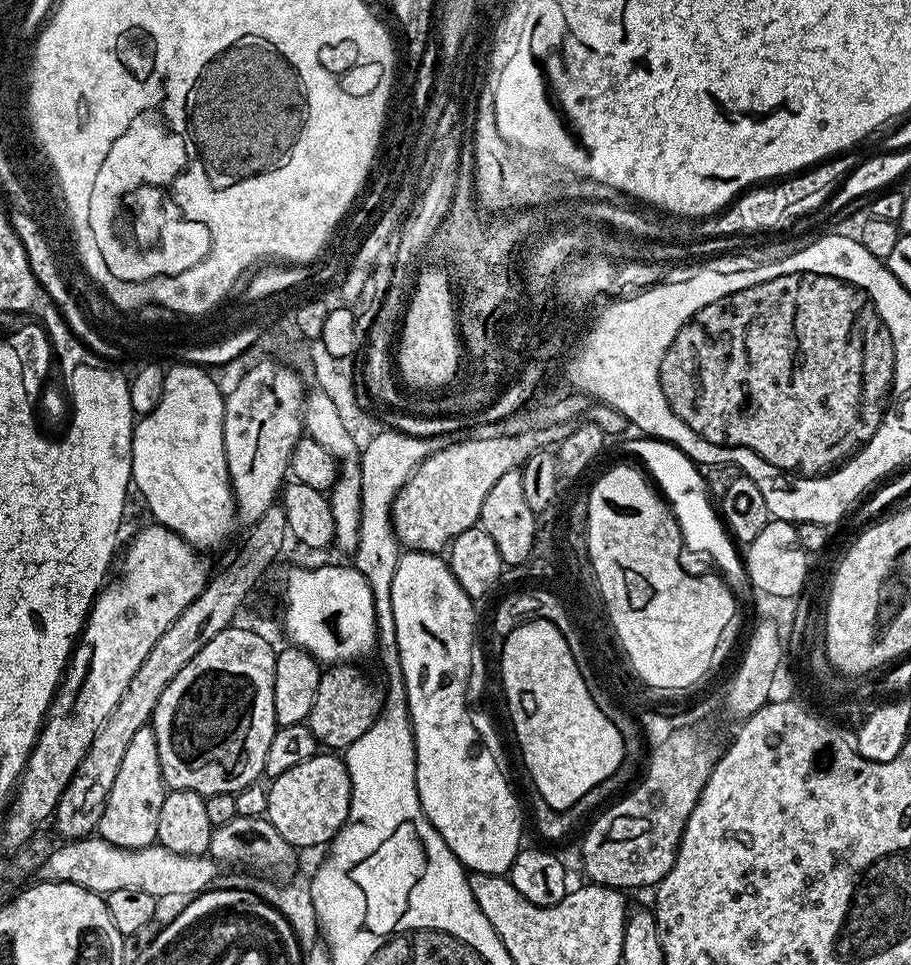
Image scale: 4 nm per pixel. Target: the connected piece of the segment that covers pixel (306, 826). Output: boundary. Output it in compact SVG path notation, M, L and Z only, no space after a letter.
M317 754L311 756L306 762L298 762L298 766L290 766L282 774L278 774L267 785L268 790L268 810L266 819L272 823L274 830L286 838L293 848L303 850L303 848L316 848L319 844L327 845L340 833L340 827L346 822L348 811L350 810L350 774L343 759L336 754Z

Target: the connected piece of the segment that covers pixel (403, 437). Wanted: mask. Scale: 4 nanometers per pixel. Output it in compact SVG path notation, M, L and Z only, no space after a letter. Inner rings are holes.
M383 430L370 446L360 453L360 517L358 518L358 544L354 553L354 566L366 578L374 598L376 611L376 642L393 640L396 637L394 626L394 606L392 587L394 570L402 555L402 546L392 528L392 503L402 490L402 486L412 477L414 470L430 454L429 441L410 434Z

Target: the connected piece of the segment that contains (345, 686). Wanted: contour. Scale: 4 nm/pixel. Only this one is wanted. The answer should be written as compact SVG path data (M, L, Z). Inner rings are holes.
M331 665L319 678L318 692L307 718L307 725L317 743L325 749L342 752L373 725L382 707L382 694L358 677L355 665Z

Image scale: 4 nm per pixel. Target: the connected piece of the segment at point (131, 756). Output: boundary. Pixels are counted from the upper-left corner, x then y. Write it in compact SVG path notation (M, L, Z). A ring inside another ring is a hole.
M151 726L138 730L122 757L122 766L114 778L106 810L100 819L98 835L101 840L119 848L148 848L157 843L158 814L166 795L162 768L158 762L158 742Z

